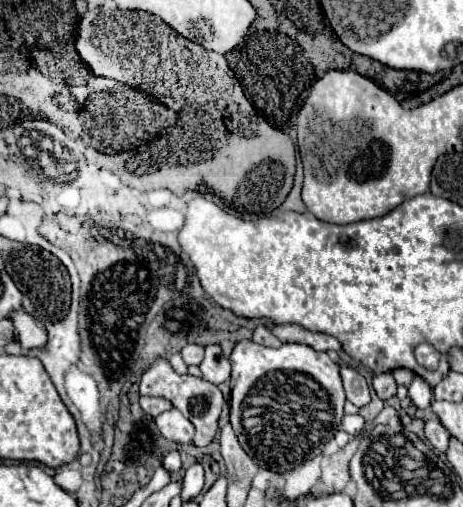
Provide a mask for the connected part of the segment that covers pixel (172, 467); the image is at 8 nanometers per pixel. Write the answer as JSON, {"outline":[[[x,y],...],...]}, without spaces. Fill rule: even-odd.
{"outline":[[[172,451],[172,453],[168,453],[166,457],[164,457],[164,469],[168,471],[168,473],[176,473],[176,471],[180,471],[180,453],[178,451]]]}

